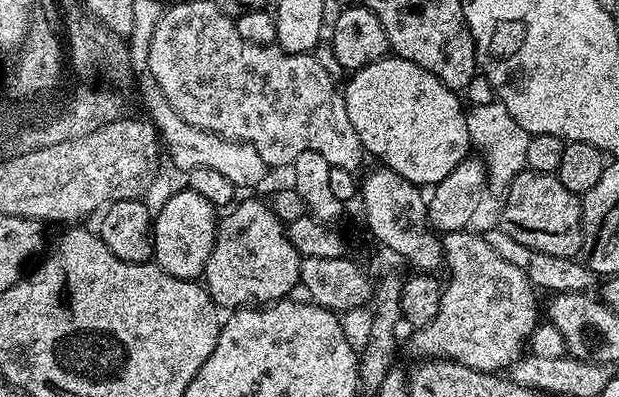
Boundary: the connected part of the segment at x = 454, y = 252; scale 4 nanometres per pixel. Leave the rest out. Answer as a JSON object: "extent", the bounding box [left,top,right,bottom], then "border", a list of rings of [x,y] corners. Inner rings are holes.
{"extent":[411,229,541,371],"border":[[[467,229],[449,231],[442,235],[441,241],[445,274],[448,274],[441,304],[437,316],[433,316],[429,324],[418,327],[412,333],[415,335],[411,338],[411,346],[424,359],[448,358],[474,370],[506,371],[512,362],[524,357],[525,347],[531,341],[531,333],[541,321],[541,306],[535,303],[537,291],[521,272],[521,268],[513,268],[513,264],[501,260],[501,256],[497,256],[497,252],[489,248],[482,233],[471,233]]]}

